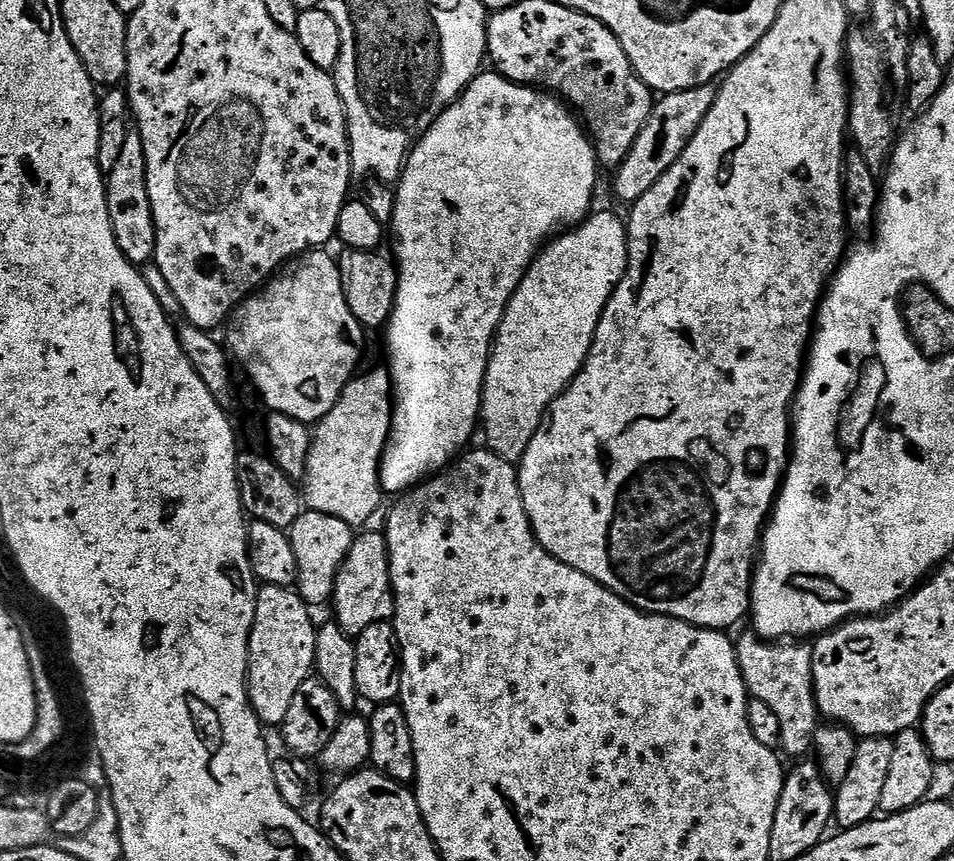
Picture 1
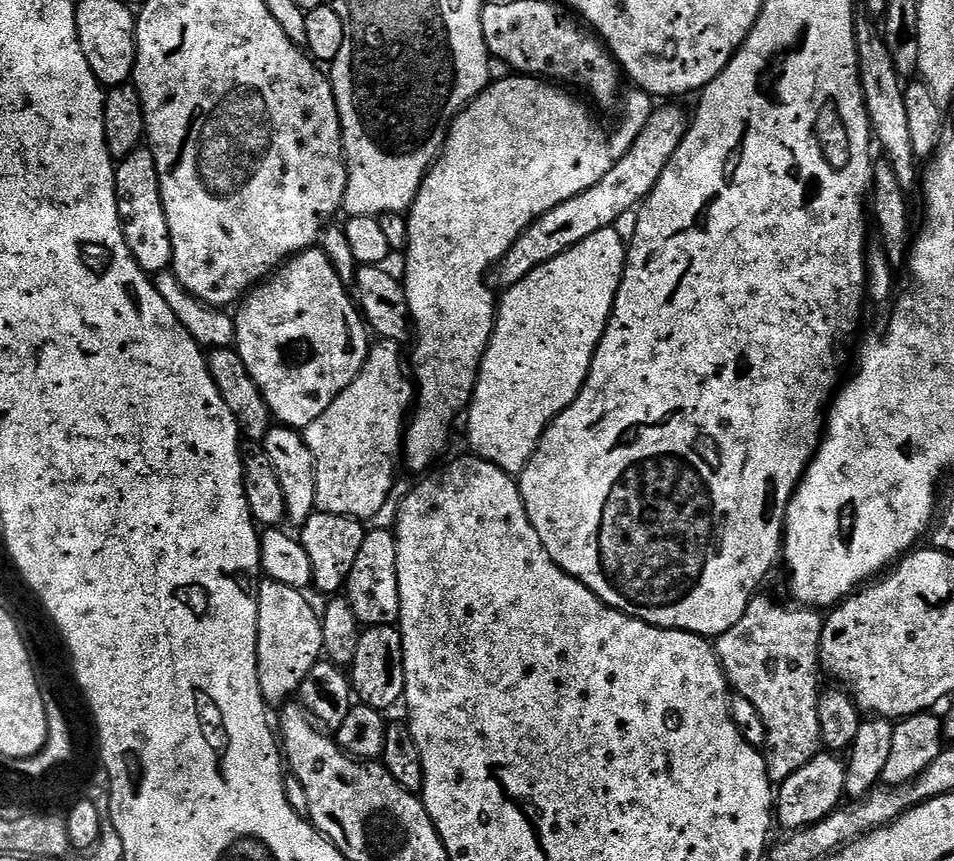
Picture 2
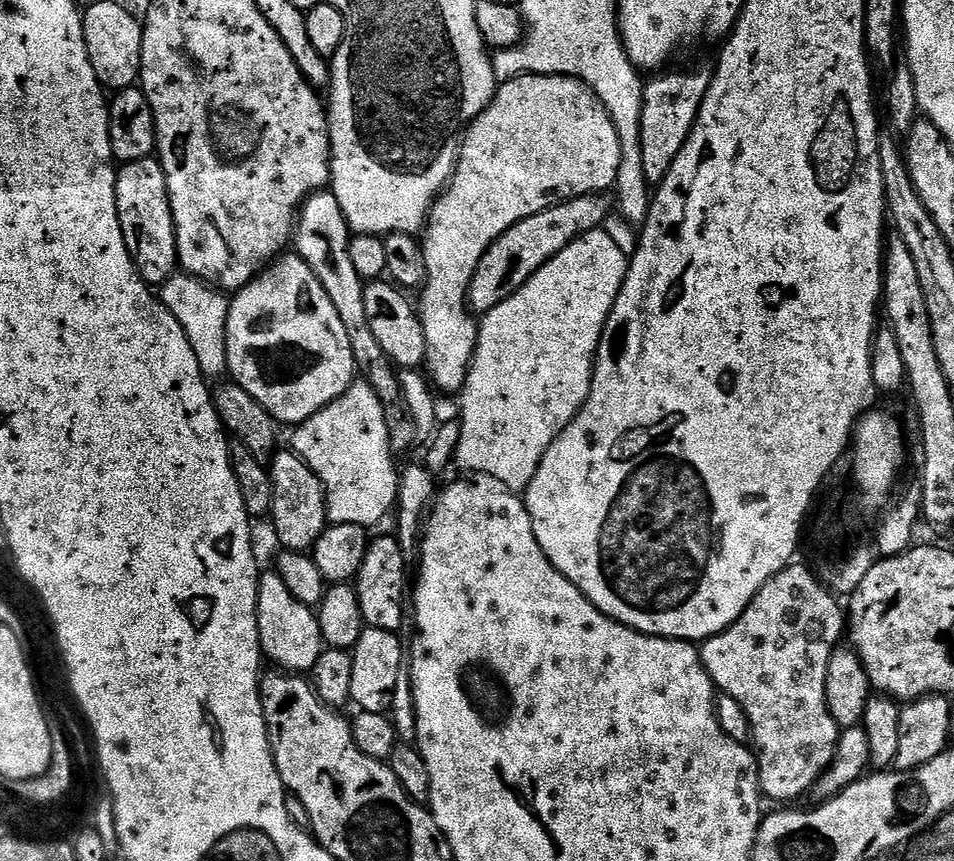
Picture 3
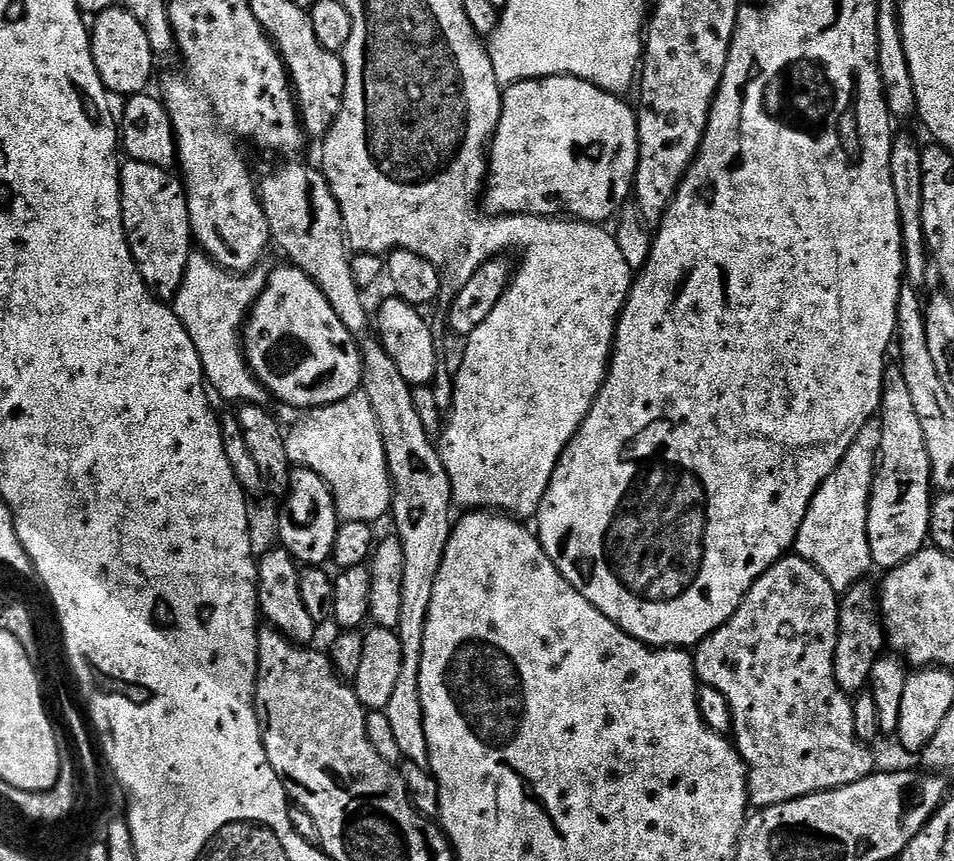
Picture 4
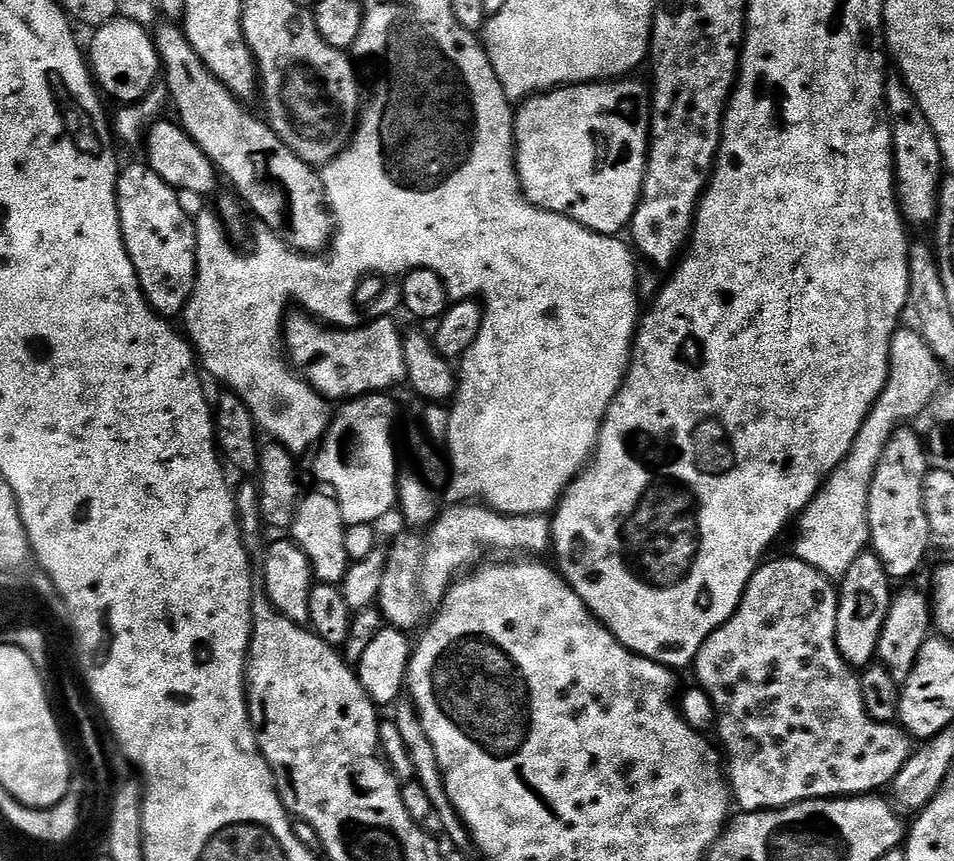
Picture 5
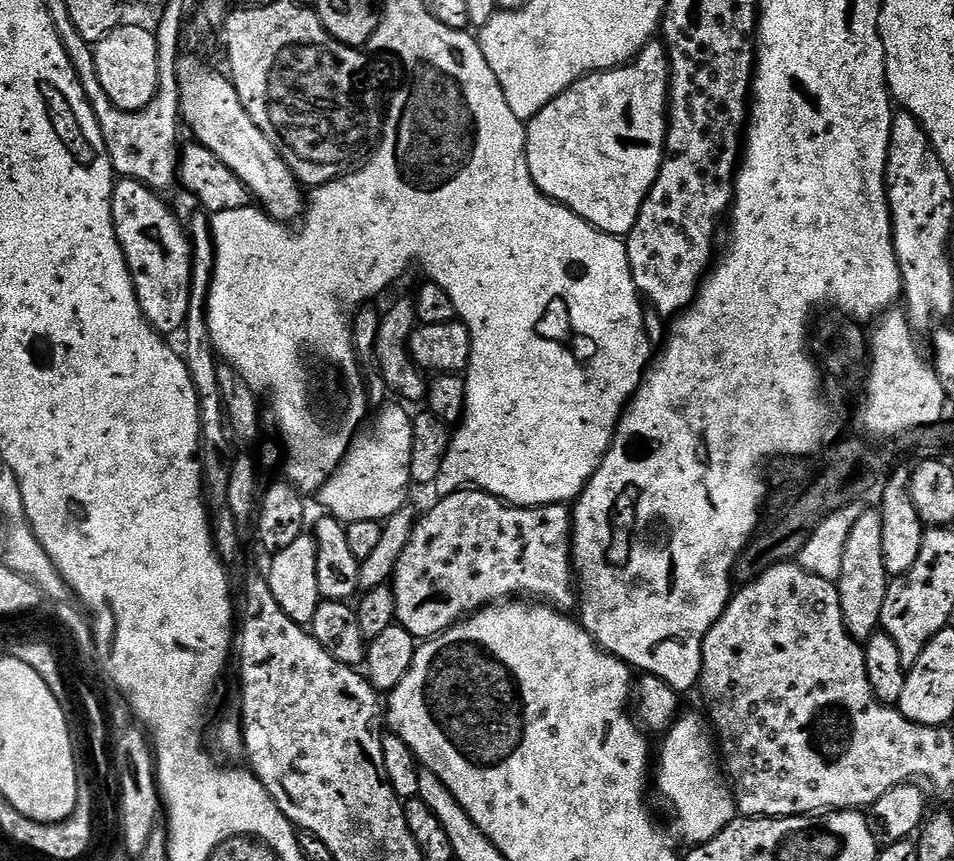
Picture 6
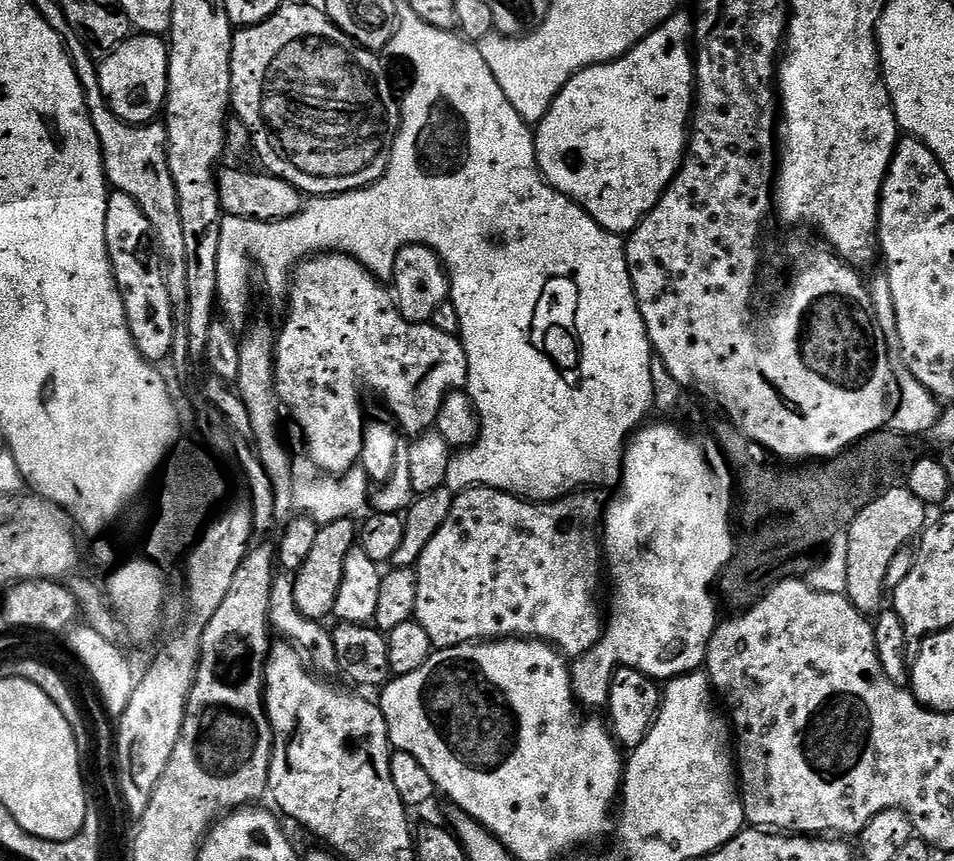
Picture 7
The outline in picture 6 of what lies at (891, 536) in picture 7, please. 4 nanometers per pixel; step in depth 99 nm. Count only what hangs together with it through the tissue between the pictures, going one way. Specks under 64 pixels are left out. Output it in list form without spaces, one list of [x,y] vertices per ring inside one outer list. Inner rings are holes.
[[[861,511],[846,542],[846,554],[842,554],[842,574],[838,581],[844,625],[857,642],[868,641],[880,628],[882,602],[886,602],[889,583],[890,577],[882,558],[882,518],[879,511]]]

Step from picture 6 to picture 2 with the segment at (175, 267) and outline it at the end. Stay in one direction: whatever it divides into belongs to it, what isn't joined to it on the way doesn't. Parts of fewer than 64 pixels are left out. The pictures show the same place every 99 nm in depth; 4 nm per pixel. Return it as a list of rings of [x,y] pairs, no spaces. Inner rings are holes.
[[[147,147],[135,148],[126,159],[116,164],[116,198],[126,246],[138,266],[149,274],[169,271],[172,243],[168,237],[166,210],[162,206],[156,163]]]

